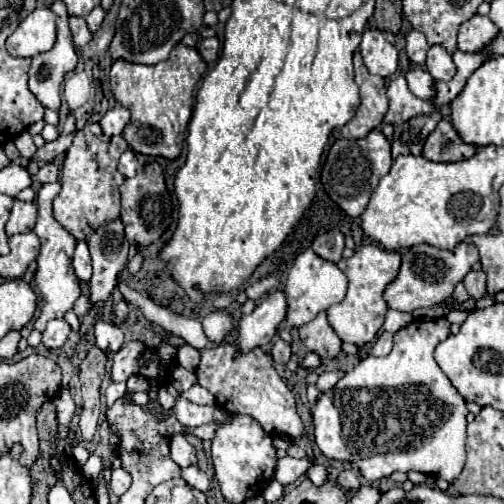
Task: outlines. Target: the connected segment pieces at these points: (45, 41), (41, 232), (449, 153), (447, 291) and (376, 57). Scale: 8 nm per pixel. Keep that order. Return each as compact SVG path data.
M50 8L32 10L6 40L6 48L12 56L32 58L48 52L56 42L56 16Z
M54 182L54 184L44 184L36 196L38 220L34 226L34 234L40 238L40 252L36 256L38 268L36 268L34 280L42 294L42 308L40 308L38 320L34 322L34 328L40 332L44 332L46 322L50 318L62 318L64 312L70 310L74 306L74 300L80 296L80 280L76 278L72 268L72 254L74 254L76 240L68 230L64 230L64 226L52 214L52 200L58 196L58 192L60 192L60 184Z
M440 120L424 142L422 156L432 162L460 162L474 156L476 146L464 144L448 120Z
M462 242L454 250L440 250L430 244L416 244L402 254L398 276L384 288L384 300L388 308L400 312L414 312L418 308L438 306L452 296L454 286L472 270L478 260L480 256L474 244Z
M376 28L364 30L360 52L364 58L364 66L368 68L370 74L388 78L398 68L398 50L392 46L392 42L388 42L384 32Z

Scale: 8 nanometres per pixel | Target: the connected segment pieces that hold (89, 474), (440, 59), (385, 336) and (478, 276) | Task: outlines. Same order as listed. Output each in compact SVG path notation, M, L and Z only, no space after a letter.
M92 454L92 456L88 458L88 462L82 466L82 474L84 474L86 478L98 478L100 470L102 470L102 462L100 462L100 458L98 458L96 454Z
M436 44L428 50L426 70L432 74L434 80L450 80L456 74L456 66L452 62L452 56L440 44Z
M382 332L376 340L376 344L372 346L370 354L372 356L388 356L388 352L392 350L392 334L390 332Z
M482 270L478 272L470 272L466 278L464 278L464 286L470 294L472 300L480 300L486 296L486 274Z

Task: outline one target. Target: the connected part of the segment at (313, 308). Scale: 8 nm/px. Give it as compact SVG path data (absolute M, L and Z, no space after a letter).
M306 248L294 260L286 278L286 286L284 286L284 296L286 296L286 306L288 306L284 320L288 328L299 328L314 319L319 312L344 300L346 290L348 290L348 278L344 276L344 272L340 272L340 268L334 262L322 260L312 248Z

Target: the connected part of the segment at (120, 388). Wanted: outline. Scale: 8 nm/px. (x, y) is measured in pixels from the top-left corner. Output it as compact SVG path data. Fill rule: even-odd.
M112 382L108 386L108 390L106 390L106 402L108 402L108 406L112 406L124 394L126 394L126 384L124 382Z

